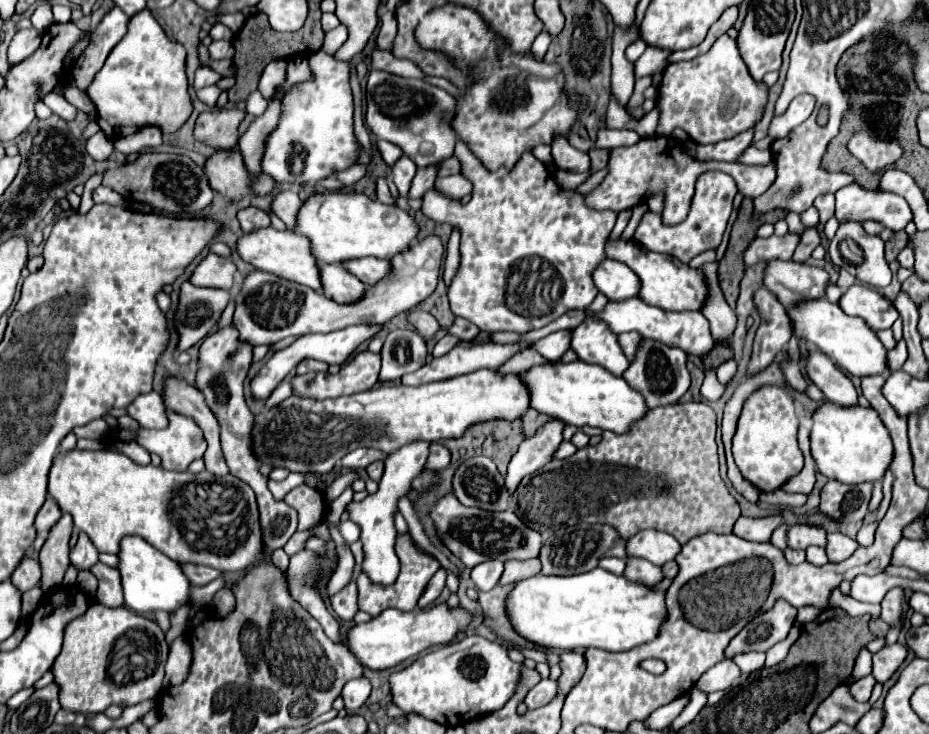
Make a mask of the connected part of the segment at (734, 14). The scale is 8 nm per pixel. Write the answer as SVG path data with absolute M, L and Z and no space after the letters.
M734 5L734 7L730 7L728 11L722 13L722 17L716 21L716 25L712 25L712 29L708 31L708 37L706 37L698 47L672 53L670 59L668 59L668 63L672 63L672 61L682 61L682 59L692 59L692 57L698 57L698 55L706 53L706 51L710 49L710 45L712 45L720 35L724 35L730 27L734 27L736 19L738 19L738 5Z

